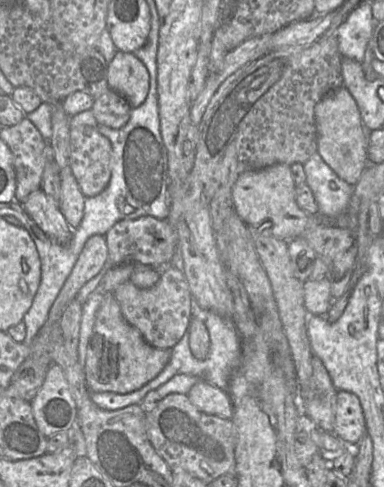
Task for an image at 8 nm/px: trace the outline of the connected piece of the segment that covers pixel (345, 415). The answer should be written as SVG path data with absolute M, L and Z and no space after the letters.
M337 392L333 433L347 446L356 445L366 432L366 422L359 398L352 392Z

